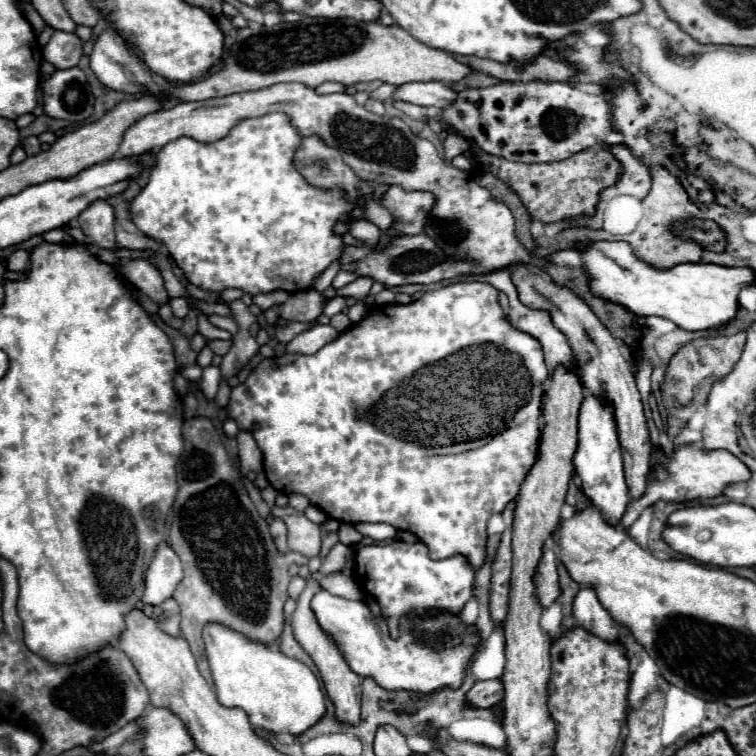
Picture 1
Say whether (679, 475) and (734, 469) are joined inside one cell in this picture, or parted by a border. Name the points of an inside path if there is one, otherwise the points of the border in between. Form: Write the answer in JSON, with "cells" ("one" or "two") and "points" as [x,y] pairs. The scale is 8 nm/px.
{"cells":"one","points":[[701,473]]}

